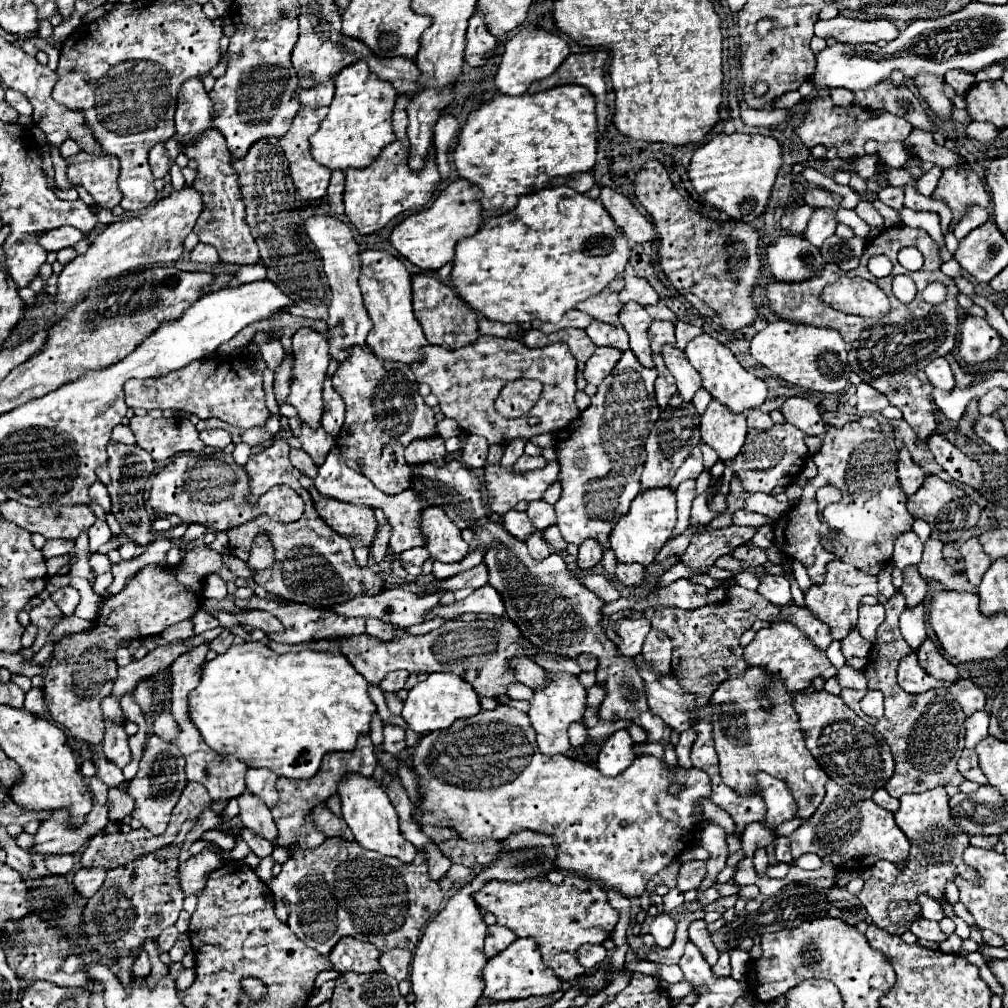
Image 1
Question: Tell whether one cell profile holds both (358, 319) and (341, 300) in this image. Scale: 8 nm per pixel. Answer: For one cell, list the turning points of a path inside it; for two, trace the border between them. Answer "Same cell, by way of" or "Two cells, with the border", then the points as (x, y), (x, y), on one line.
Same cell, by way of (350, 311)

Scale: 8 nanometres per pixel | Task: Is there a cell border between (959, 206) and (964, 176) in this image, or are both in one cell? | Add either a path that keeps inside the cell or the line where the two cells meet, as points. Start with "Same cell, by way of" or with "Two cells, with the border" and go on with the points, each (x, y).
Same cell, by way of (959, 191)

